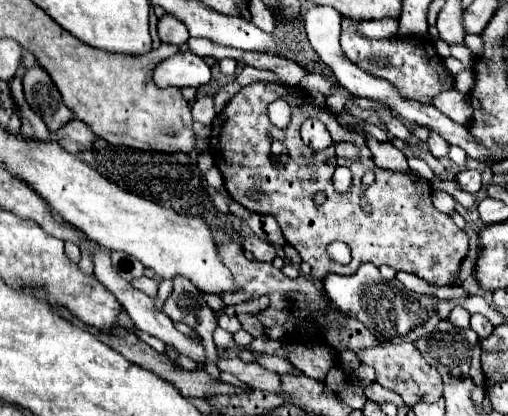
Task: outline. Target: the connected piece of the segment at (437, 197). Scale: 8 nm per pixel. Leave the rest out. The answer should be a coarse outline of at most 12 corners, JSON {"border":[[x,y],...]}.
{"border":[[444,191],[432,194],[436,210],[452,214],[456,210],[456,202]]}

